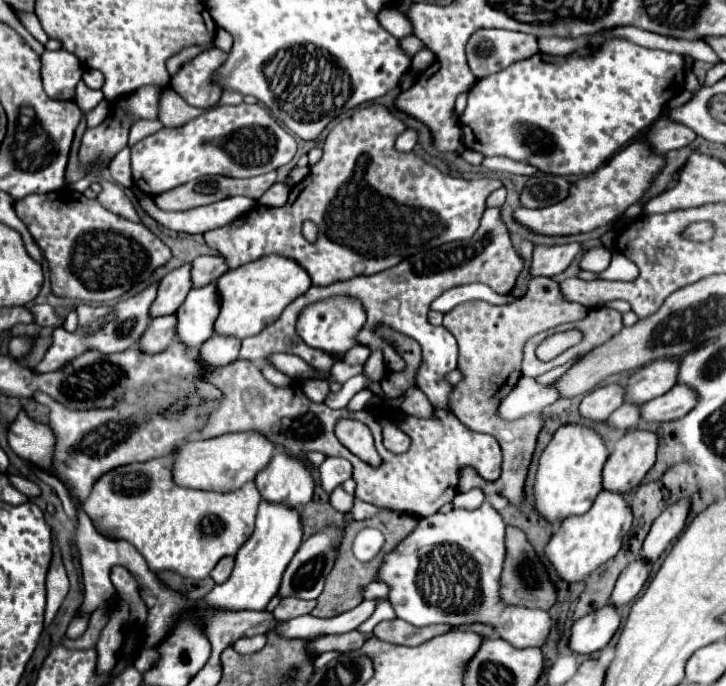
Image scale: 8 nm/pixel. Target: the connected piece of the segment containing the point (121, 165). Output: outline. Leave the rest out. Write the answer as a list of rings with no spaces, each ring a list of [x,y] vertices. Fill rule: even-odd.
[[[126,146],[112,161],[113,163],[110,163],[108,169],[110,169],[114,181],[120,183],[120,185],[124,185],[124,187],[132,187],[134,181],[132,181],[130,147]]]

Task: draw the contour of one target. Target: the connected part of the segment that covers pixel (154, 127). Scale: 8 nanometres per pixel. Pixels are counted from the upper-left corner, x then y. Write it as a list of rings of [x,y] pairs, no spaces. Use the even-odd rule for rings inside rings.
[[[136,121],[136,123],[132,125],[128,145],[130,145],[130,147],[134,147],[138,141],[142,141],[142,139],[146,139],[146,137],[154,135],[154,133],[156,133],[156,131],[160,131],[162,127],[164,127],[164,125],[162,125],[160,121]]]

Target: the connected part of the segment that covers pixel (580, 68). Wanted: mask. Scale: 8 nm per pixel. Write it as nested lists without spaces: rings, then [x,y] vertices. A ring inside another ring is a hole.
[[[606,39],[602,45],[598,45],[592,53],[570,53],[566,57],[554,57],[546,53],[536,53],[534,57],[516,61],[514,65],[508,65],[508,69],[502,69],[494,75],[488,75],[480,81],[474,83],[474,87],[468,91],[468,105],[460,117],[460,129],[464,135],[464,145],[466,149],[478,151],[484,157],[510,157],[514,161],[524,161],[540,169],[542,173],[550,175],[584,175],[596,171],[600,165],[604,165],[614,153],[618,153],[628,141],[632,141],[638,133],[642,133],[648,125],[652,125],[654,119],[660,117],[662,107],[684,89],[684,57],[680,53],[668,53],[660,49],[646,49],[640,45],[634,45],[632,41],[626,39]]]

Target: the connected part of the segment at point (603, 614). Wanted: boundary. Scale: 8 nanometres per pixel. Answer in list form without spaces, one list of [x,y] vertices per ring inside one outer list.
[[[606,605],[604,609],[590,613],[572,625],[568,649],[578,655],[594,655],[608,645],[618,627],[620,613],[612,605]]]

